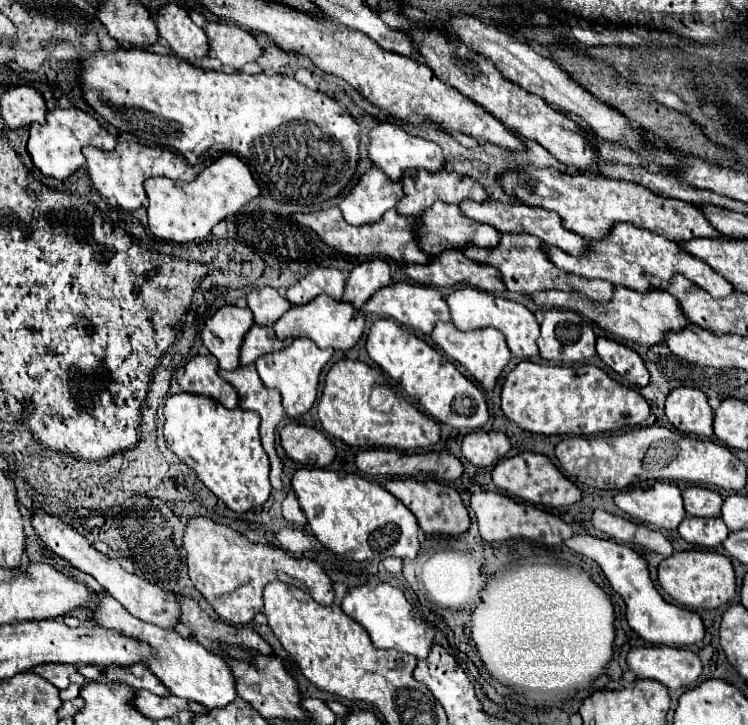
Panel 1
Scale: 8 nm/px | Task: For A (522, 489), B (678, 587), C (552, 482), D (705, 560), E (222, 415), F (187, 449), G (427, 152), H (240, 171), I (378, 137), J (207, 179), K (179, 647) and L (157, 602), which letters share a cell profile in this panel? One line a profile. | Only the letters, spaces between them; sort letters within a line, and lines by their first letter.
A C
B D
E F
G I
H J
K
L

